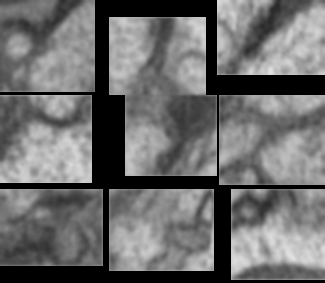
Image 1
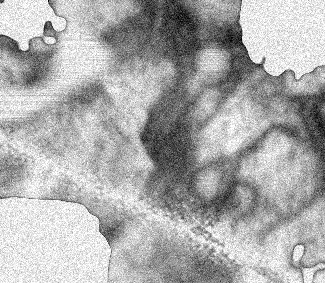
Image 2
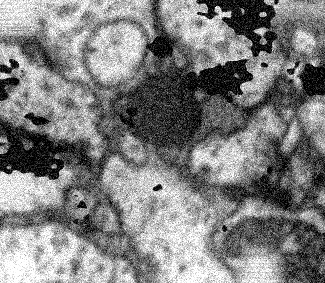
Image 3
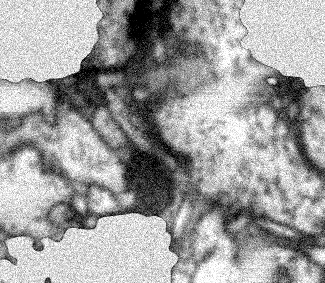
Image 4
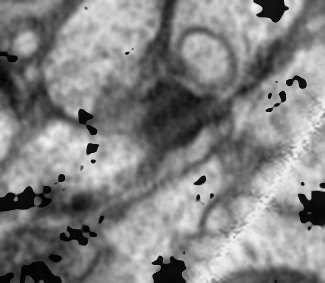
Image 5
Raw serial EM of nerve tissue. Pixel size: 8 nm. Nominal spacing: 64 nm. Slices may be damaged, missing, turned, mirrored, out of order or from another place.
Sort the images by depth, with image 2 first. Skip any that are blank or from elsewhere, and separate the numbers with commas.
2, 4, 1, 5, 3

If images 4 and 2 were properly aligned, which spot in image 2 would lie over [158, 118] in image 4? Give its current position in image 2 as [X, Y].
[149, 94]

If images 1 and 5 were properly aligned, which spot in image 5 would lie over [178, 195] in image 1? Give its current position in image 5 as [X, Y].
[181, 205]

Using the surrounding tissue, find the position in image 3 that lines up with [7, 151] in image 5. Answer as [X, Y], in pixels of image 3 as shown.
[312, 137]

